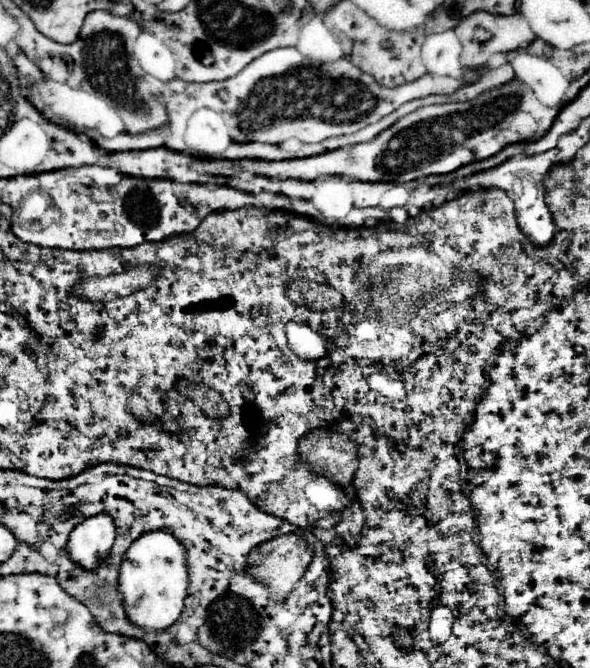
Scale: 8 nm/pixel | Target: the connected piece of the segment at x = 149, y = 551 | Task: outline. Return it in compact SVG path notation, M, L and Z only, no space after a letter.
M157 530L139 536L123 556L119 568L119 592L123 596L123 608L131 624L153 632L165 632L177 622L187 596L183 544L169 530Z

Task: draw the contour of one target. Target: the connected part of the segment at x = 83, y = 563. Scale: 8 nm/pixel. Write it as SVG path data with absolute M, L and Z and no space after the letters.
M107 514L83 520L69 536L67 554L83 570L97 570L111 552L115 540L115 524Z

